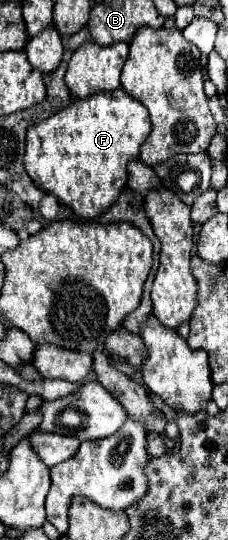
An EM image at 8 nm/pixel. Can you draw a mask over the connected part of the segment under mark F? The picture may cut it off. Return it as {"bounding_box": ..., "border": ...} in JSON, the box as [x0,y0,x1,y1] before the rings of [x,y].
{"bounding_box":[24,88,150,218],"border":[[[122,88],[118,92],[98,92],[86,100],[74,100],[70,108],[52,114],[48,120],[38,122],[26,132],[24,168],[32,182],[46,194],[54,194],[62,204],[70,206],[82,218],[96,218],[116,202],[128,180],[128,162],[138,158],[140,146],[150,134],[148,110],[128,96]]]}

